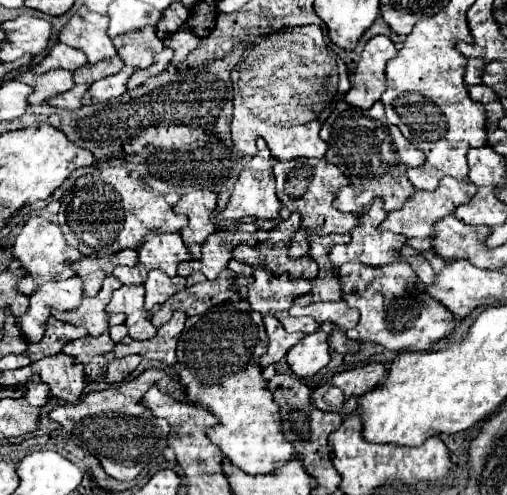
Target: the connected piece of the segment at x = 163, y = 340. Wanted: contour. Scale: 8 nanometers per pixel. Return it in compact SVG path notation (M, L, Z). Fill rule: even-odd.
M178 310L178 312L174 312L170 322L166 322L164 326L158 328L158 334L154 338L138 342L138 340L132 340L130 336L126 336L120 344L116 344L114 352L106 354L106 358L122 358L122 356L130 356L130 354L140 354L144 358L160 360L166 366L174 366L176 364L176 344L184 330L184 320L186 320L186 314Z

